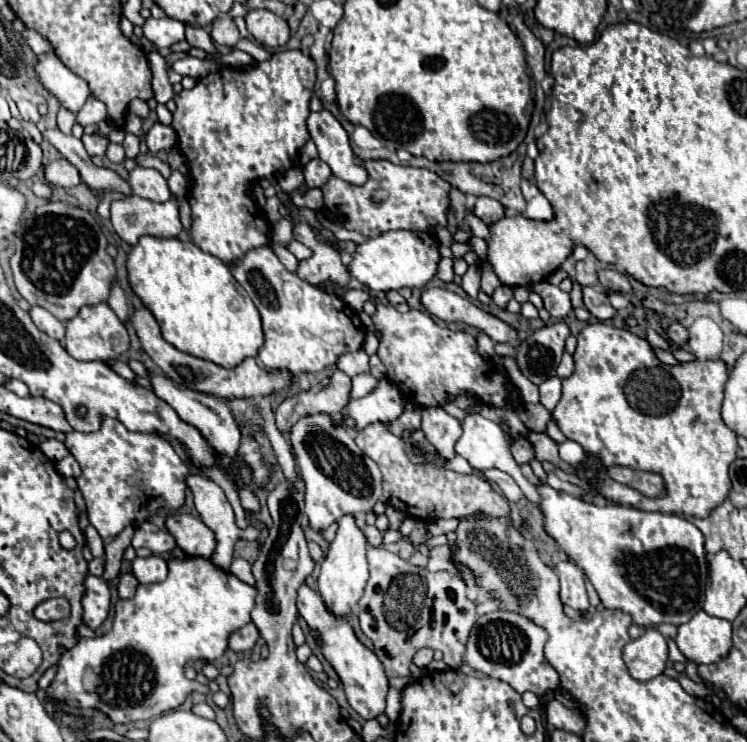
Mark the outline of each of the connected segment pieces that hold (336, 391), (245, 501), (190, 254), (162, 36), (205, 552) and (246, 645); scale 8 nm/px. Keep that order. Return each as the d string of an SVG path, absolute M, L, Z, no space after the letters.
M335 370L329 378L327 388L319 388L315 392L301 390L301 392L285 398L275 410L277 428L281 432L289 432L293 422L297 422L297 418L303 418L305 414L341 412L345 408L345 404L349 402L349 386L351 386L351 378L345 372Z
M241 486L239 490L239 498L241 498L241 506L245 510L259 510L259 502L257 502L257 496L255 496L255 490L251 486Z
M143 236L127 258L127 270L133 292L141 298L143 306L147 306L155 320L159 322L163 338L177 350L225 368L233 368L239 366L249 356L255 358L257 350L261 350L261 346L265 344L259 310L255 308L245 288L233 278L227 264L203 252L193 242L181 242L177 238Z
M147 18L143 24L143 34L157 48L169 48L171 44L185 38L185 24L175 18Z
M171 514L167 516L165 526L185 554L205 556L205 558L213 554L215 536L199 518L189 514Z
M249 622L229 636L229 648L233 652L247 652L255 646L257 638L259 638L259 630L253 626L253 622Z

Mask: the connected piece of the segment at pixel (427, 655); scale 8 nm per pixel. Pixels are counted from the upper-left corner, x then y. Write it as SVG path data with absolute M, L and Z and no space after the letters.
M421 648L421 650L417 650L415 656L413 656L415 666L419 666L421 670L425 670L425 668L431 664L431 660L433 660L433 650L431 650L431 648Z

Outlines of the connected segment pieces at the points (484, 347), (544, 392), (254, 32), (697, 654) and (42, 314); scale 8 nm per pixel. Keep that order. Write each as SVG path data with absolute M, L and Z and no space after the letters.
M479 332L479 336L477 336L477 350L487 360L495 358L495 344L493 344L493 340L485 332Z
M557 376L549 378L549 382L543 382L539 386L539 392L541 392L541 404L549 412L553 412L557 402L559 402L559 398L561 398L561 378L557 378Z
M249 10L245 22L251 36L265 48L279 48L289 40L289 26L285 18L269 10Z
M697 612L687 624L679 626L675 638L681 654L695 664L713 664L729 654L731 640L731 622Z
M33 306L33 308L29 310L29 316L33 318L35 326L37 326L41 332L49 334L51 338L57 338L59 342L65 340L65 324L59 322L49 310L45 310L45 308L41 308L41 306Z

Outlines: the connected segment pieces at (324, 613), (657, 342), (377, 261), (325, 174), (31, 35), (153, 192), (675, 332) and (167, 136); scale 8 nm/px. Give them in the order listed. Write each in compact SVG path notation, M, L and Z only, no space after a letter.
M303 584L299 588L297 610L299 610L299 616L307 622L307 626L313 628L315 632L319 632L317 646L319 646L321 654L325 656L325 660L333 666L333 670L341 678L351 708L366 721L383 714L385 712L385 696L387 696L387 688L389 688L389 678L387 678L377 654L371 648L363 646L361 640L355 636L355 630L349 624L349 618L345 614L341 614L341 616L333 614L323 604L323 598L315 590L311 590L307 584Z
M647 328L647 340L649 340L649 344L653 346L653 348L663 348L663 350L671 350L673 346L661 336L661 334L657 334L653 328Z
M389 230L359 244L353 254L353 262L347 268L353 278L367 284L373 292L389 292L403 286L425 288L427 282L437 274L439 260L439 242L433 234L419 236L411 230Z
M315 158L315 160L309 160L305 164L303 174L305 174L305 184L307 186L319 188L319 186L323 186L327 182L327 178L331 176L331 170L329 170L329 166L325 166L325 162Z
M27 30L27 32L23 32L23 36L25 36L25 40L27 40L27 44L29 44L29 48L35 54L55 54L55 50L53 50L53 46L49 44L49 40L45 40L41 34L37 34L37 32L33 32L33 30Z
M137 166L135 170L129 172L129 184L133 186L133 192L141 198L147 198L147 200L153 200L153 202L171 200L167 180L155 168Z
M673 322L673 324L667 328L667 338L669 338L669 342L673 342L673 344L677 344L677 346L685 346L687 340L689 340L689 330L687 330L683 324Z
M161 122L153 124L149 132L145 134L145 144L149 152L159 152L159 150L171 150L177 142L177 134L171 126L165 126Z

